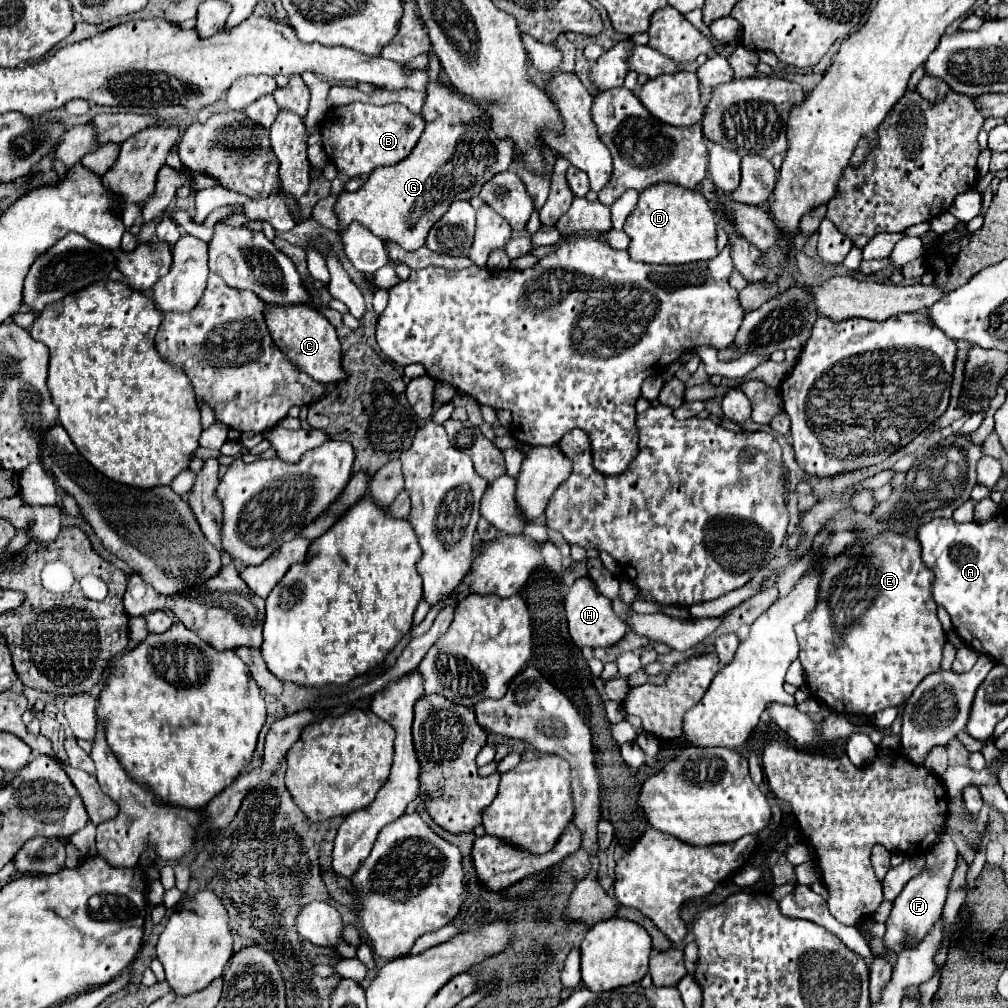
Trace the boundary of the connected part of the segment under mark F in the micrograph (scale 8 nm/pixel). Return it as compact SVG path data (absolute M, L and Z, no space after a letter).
M941 836L939 842L935 842L929 848L929 852L925 856L925 868L915 878L911 878L909 884L903 888L903 892L895 898L891 916L887 920L887 934L885 934L887 950L899 954L903 950L905 936L907 936L907 940L917 942L919 938L923 938L929 932L931 924L935 924L935 920L941 918L949 882L957 868L957 858L959 858L959 852L949 836Z

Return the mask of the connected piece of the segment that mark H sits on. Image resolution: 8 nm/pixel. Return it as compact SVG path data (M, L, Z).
M579 578L571 586L569 594L565 596L565 616L569 624L571 640L577 648L609 648L617 644L627 634L627 624L613 612L611 600L597 592L597 586L591 578Z

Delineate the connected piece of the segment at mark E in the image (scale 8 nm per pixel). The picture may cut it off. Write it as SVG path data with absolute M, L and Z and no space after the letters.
M879 534L875 538L867 538L867 540L861 540L861 542L867 542L867 544L855 544L845 554L841 554L835 562L827 564L823 580L821 580L815 612L803 624L795 626L795 634L799 638L799 646L801 646L799 660L803 664L805 682L807 682L807 688L809 688L811 696L815 696L819 702L823 702L827 708L831 708L831 710L835 710L839 714L847 712L847 714L855 714L855 716L875 716L883 708L901 706L929 672L935 672L935 670L941 668L941 654L943 654L943 646L945 646L945 632L943 632L943 626L941 626L941 622L937 618L937 606L935 606L933 596L931 596L933 572L919 558L919 548L921 548L919 540L915 536Z

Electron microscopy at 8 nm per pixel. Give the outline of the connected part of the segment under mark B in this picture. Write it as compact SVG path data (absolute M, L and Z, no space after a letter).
M347 104L341 108L329 110L321 134L323 148L331 162L349 178L371 174L379 166L393 166L409 156L417 144L425 120L421 116L411 116L411 112L401 104L373 106L373 104Z

